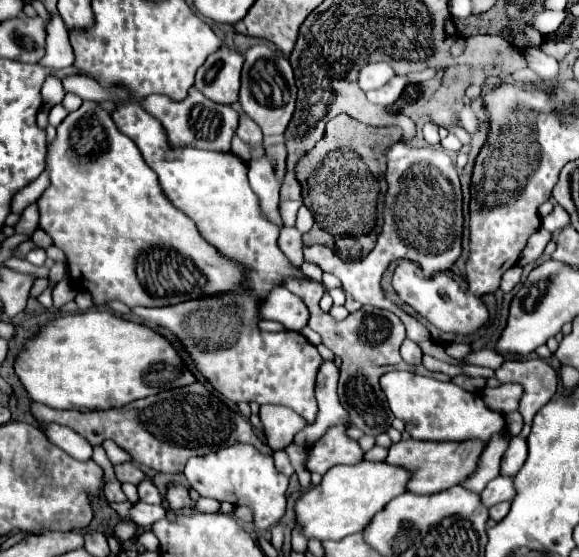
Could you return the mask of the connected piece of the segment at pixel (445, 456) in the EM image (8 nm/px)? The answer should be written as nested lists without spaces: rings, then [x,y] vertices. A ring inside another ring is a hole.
[[[399,441],[389,447],[387,463],[405,467],[413,473],[413,479],[409,481],[409,493],[417,495],[429,495],[445,491],[453,485],[459,485],[461,479],[467,479],[475,469],[477,461],[485,449],[485,443],[481,441],[461,441],[461,443],[435,443],[435,441]]]

